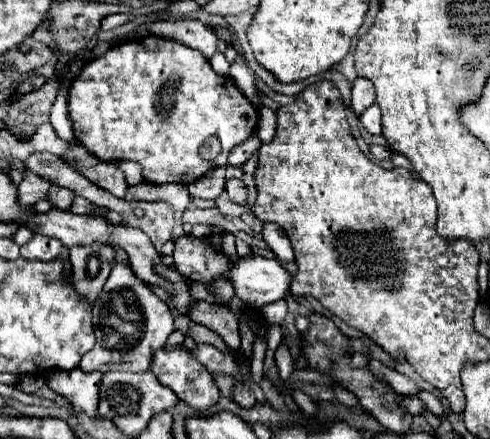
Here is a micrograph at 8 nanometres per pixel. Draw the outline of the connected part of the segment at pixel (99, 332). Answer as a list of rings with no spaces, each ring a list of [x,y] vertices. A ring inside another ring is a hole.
[[[114,262],[110,278],[106,280],[98,302],[94,304],[94,330],[96,346],[80,360],[84,372],[142,372],[150,368],[150,356],[154,350],[164,348],[168,336],[174,330],[174,318],[164,300],[160,300],[148,284],[138,280],[126,262]]]

